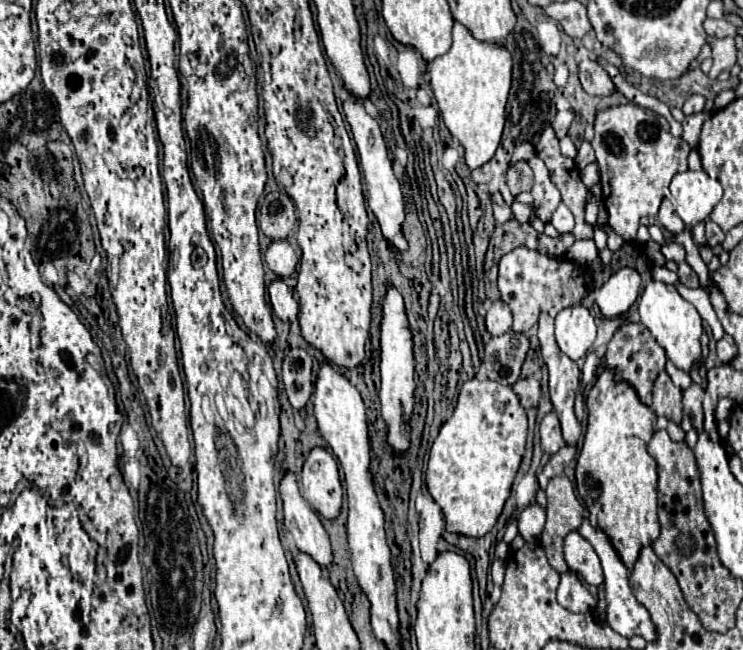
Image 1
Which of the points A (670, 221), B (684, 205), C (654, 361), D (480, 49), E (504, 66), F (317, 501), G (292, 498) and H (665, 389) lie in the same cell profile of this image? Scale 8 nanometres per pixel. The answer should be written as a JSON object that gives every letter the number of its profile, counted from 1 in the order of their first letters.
{"A":1,"B":2,"C":3,"D":4,"E":4,"F":5,"G":6,"H":7}

